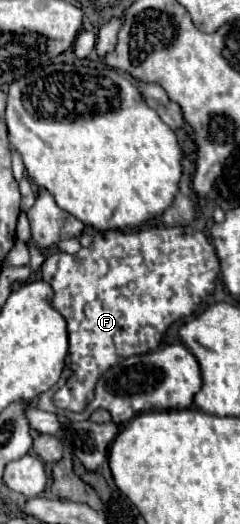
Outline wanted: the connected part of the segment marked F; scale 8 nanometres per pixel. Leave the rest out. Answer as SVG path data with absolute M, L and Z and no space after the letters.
M142 225L134 231L108 229L98 231L90 247L78 253L52 253L40 267L42 279L54 289L52 307L68 323L68 355L66 367L72 371L68 385L54 395L54 405L68 411L84 411L86 403L94 399L94 385L106 369L120 365L126 357L156 349L166 329L184 317L190 317L196 307L215 289L220 262L212 243L194 227L156 227Z

